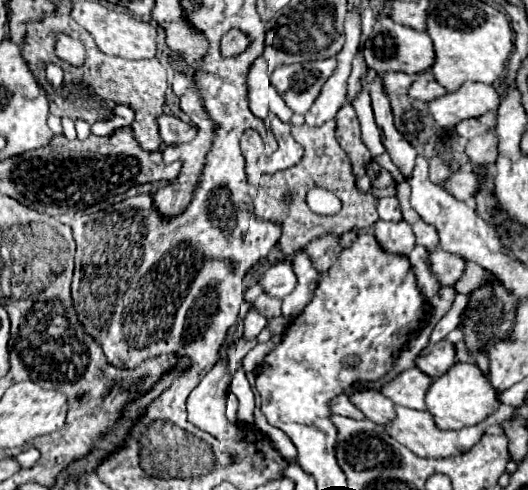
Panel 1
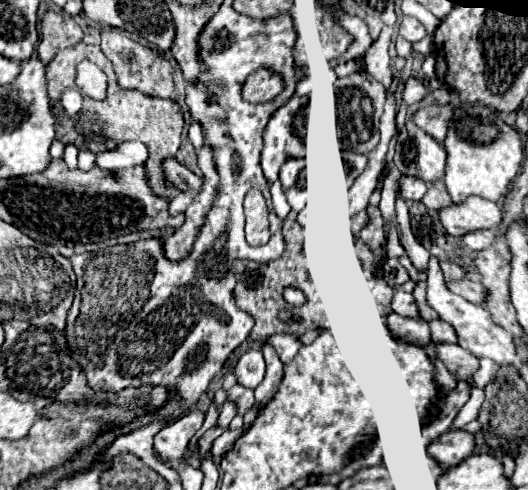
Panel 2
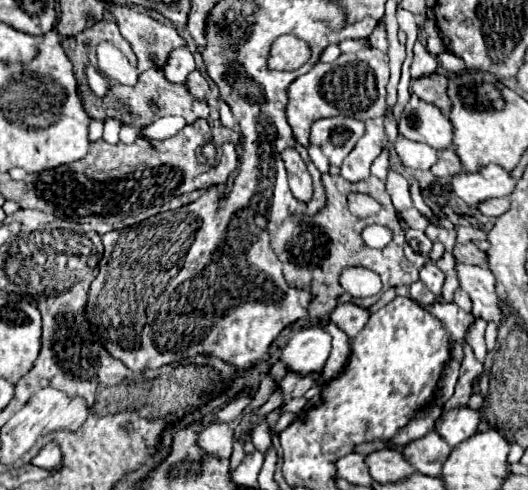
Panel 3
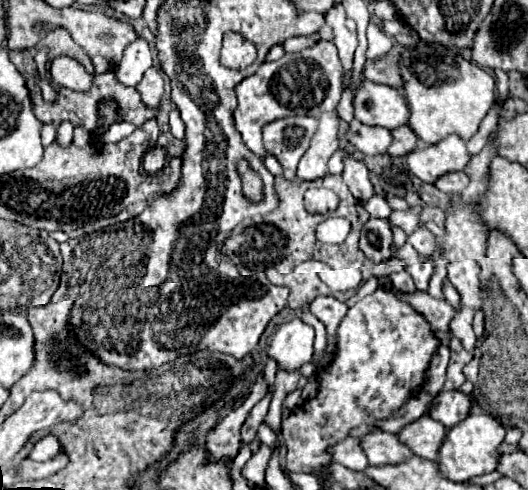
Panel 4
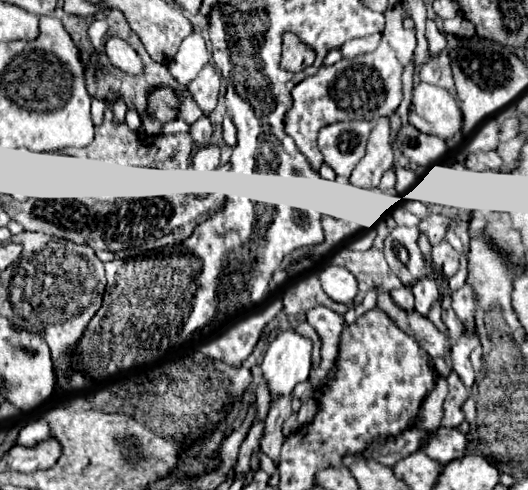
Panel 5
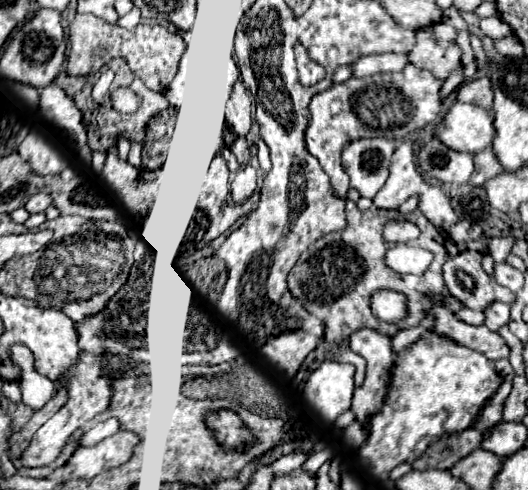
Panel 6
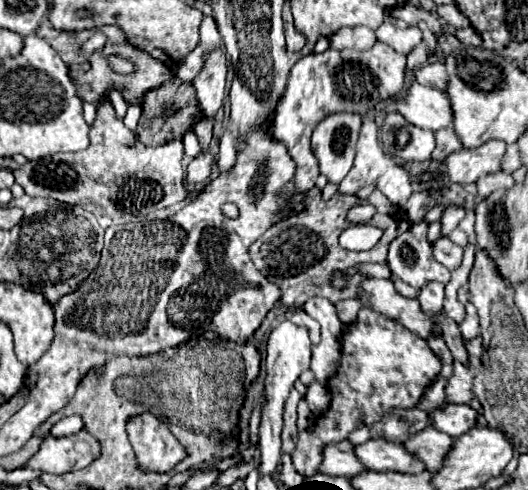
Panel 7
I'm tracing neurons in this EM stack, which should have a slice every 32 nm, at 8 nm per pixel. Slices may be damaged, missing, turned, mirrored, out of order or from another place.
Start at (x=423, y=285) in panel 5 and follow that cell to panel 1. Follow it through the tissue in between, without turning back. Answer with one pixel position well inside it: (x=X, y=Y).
(x=389, y=208)

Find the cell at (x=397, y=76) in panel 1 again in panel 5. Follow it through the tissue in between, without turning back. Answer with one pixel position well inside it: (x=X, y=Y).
(x=427, y=152)

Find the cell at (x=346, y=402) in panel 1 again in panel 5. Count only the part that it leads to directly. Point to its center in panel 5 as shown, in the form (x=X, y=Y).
(x=342, y=481)

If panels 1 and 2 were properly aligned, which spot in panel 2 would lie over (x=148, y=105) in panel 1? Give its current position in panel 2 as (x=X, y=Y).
(x=162, y=148)

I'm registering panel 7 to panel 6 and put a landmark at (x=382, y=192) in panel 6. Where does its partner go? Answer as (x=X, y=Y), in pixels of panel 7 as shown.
(x=349, y=174)

